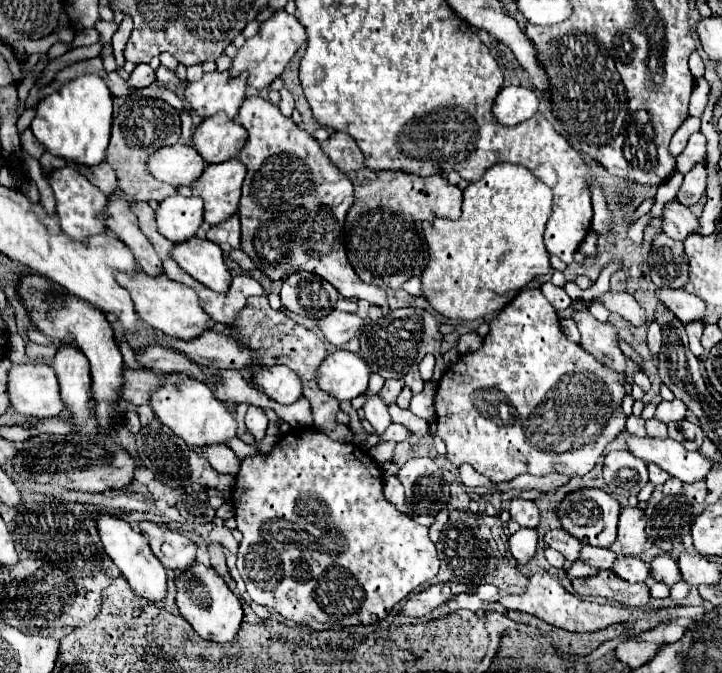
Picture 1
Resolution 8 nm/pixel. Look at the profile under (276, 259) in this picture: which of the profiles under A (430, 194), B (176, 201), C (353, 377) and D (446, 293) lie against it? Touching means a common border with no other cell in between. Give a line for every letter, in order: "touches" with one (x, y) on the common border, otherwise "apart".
A: touches (345, 217)
B: apart
C: apart
D: apart

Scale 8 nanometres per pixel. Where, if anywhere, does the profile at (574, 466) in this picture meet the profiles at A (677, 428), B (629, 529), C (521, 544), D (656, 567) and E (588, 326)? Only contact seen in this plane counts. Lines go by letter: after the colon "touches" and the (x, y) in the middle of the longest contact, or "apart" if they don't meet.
A: apart
B: apart
C: apart
D: apart
E: touches (600, 361)

